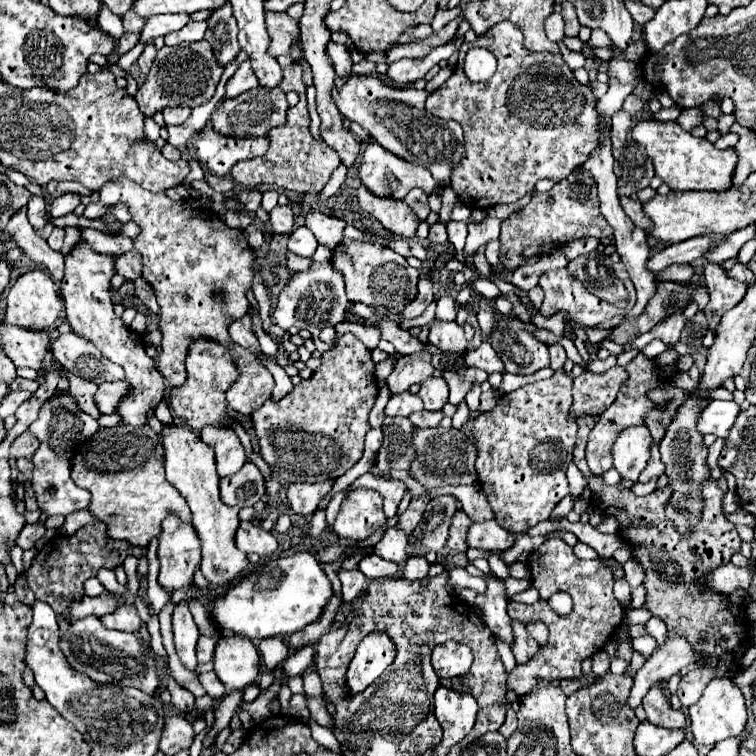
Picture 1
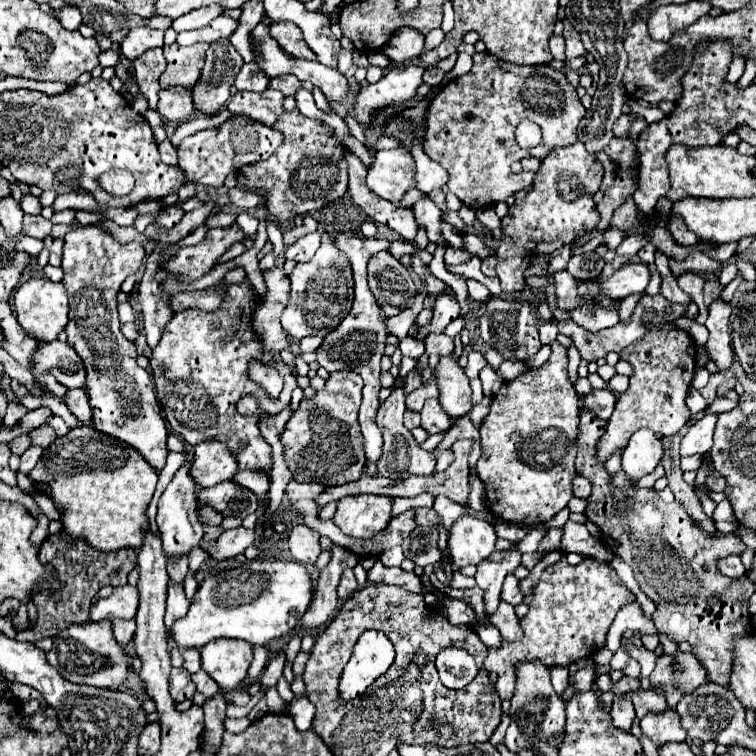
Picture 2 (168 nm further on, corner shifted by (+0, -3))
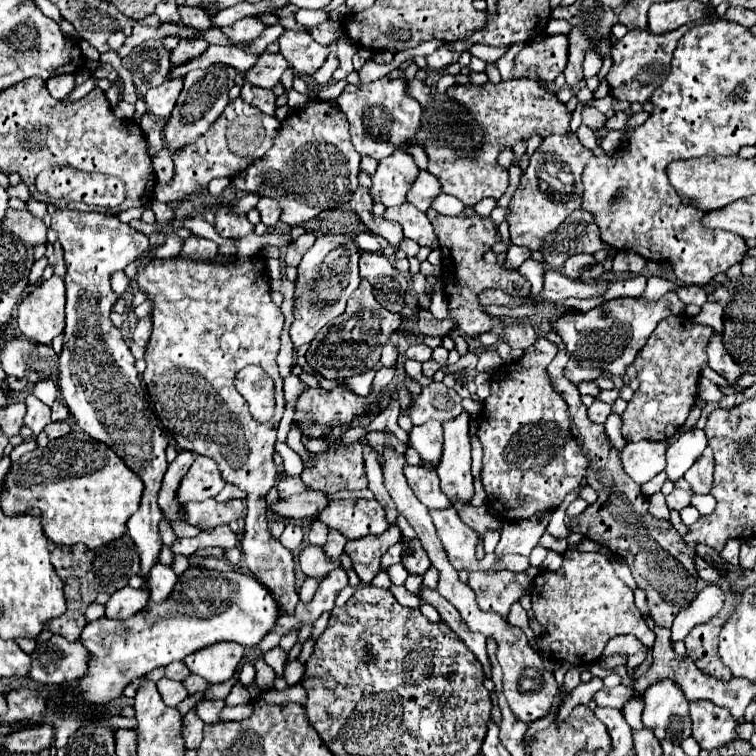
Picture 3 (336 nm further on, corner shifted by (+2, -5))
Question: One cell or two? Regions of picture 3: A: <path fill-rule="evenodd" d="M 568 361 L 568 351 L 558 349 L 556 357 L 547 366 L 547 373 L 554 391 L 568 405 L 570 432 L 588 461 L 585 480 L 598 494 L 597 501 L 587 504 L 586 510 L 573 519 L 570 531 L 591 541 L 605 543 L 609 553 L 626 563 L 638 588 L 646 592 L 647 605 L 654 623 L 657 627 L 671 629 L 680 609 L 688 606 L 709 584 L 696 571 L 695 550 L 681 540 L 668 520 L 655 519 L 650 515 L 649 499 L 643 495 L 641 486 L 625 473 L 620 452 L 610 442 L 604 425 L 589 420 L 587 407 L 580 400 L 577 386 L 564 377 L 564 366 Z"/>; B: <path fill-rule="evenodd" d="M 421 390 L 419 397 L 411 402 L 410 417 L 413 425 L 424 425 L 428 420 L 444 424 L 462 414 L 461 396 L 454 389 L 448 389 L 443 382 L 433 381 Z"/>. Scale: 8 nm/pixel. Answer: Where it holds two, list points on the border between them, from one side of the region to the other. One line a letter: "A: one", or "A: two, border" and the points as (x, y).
A: one
B: one

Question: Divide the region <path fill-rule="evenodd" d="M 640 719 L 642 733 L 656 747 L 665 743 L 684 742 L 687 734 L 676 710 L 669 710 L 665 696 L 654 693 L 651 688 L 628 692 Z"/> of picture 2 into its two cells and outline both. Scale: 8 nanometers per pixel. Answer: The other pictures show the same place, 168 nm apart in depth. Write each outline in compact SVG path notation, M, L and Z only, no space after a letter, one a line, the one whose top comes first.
M651 688L628 692L627 696L631 697L631 703L634 704L636 716L640 720L650 714L665 714L666 709L669 709L665 696L657 695Z
M666 709L665 714L646 715L639 724L642 733L648 737L648 740L652 740L656 747L665 743L684 742L687 737L676 710Z

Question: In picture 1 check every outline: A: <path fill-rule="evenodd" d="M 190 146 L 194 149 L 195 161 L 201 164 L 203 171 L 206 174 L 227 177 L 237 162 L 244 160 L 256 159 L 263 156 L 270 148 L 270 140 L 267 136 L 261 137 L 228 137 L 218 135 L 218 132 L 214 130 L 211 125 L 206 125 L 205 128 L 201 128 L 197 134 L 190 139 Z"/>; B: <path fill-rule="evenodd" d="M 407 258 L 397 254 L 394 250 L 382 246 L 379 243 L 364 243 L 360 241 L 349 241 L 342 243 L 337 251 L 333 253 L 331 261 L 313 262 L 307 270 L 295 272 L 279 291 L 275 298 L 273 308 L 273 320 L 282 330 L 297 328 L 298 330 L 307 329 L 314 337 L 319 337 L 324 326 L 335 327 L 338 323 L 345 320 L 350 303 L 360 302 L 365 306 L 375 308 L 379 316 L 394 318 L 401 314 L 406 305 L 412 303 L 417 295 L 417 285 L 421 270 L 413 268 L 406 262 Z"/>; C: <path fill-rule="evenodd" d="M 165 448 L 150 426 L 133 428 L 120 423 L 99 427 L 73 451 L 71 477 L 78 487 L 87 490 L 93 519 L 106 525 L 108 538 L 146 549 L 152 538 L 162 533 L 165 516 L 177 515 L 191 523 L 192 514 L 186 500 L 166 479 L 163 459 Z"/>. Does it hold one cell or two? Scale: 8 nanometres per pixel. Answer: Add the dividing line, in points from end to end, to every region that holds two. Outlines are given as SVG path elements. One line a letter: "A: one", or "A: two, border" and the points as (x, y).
A: one
B: two, border (330, 262), (341, 273), (344, 291), (350, 302)
C: one

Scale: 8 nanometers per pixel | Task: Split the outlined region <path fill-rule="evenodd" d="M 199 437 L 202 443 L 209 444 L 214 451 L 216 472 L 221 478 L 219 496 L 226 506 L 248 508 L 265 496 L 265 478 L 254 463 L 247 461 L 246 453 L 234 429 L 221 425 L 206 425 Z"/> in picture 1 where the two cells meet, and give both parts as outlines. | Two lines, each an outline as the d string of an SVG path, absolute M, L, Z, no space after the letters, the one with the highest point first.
M206 425L199 437L214 451L216 472L222 479L239 472L247 461L246 453L234 429L221 425Z
M246 461L239 472L220 480L219 496L226 506L252 507L265 496L265 481L259 468Z

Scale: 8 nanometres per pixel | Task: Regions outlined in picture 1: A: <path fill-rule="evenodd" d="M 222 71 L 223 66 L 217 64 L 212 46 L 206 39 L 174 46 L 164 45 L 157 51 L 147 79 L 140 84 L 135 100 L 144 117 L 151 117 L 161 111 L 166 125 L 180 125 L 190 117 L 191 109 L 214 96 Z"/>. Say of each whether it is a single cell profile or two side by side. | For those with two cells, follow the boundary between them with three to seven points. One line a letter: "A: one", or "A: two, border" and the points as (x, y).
A: two, border (191, 108), (186, 105), (175, 105), (166, 106), (161, 111)

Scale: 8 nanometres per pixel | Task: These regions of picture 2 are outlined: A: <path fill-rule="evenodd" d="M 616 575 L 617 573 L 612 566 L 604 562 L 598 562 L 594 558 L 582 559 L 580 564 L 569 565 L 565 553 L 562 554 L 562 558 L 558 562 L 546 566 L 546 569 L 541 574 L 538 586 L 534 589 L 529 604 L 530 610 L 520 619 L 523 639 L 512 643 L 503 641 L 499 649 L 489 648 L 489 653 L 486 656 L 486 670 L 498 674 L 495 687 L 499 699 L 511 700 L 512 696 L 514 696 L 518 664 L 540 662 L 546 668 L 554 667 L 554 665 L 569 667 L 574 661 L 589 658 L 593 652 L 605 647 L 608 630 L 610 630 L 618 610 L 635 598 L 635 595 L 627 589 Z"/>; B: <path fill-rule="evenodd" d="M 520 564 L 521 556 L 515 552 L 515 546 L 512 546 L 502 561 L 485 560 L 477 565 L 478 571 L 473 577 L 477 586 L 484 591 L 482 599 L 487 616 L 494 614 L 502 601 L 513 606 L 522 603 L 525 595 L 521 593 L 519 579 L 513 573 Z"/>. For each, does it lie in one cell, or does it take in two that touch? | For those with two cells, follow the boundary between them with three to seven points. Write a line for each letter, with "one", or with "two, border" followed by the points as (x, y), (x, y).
A: one
B: two, border (512, 573), (503, 580), (500, 594), (503, 600)

